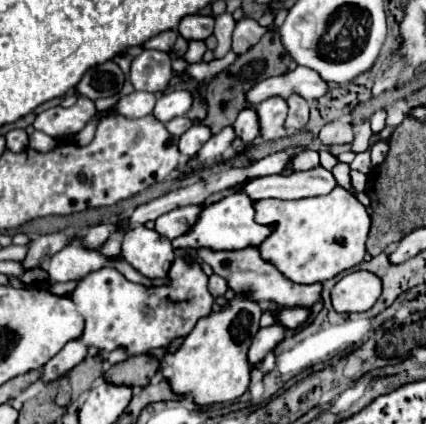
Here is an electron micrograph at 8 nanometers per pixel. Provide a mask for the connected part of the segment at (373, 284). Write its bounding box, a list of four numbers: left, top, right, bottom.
[333,271,381,313]

